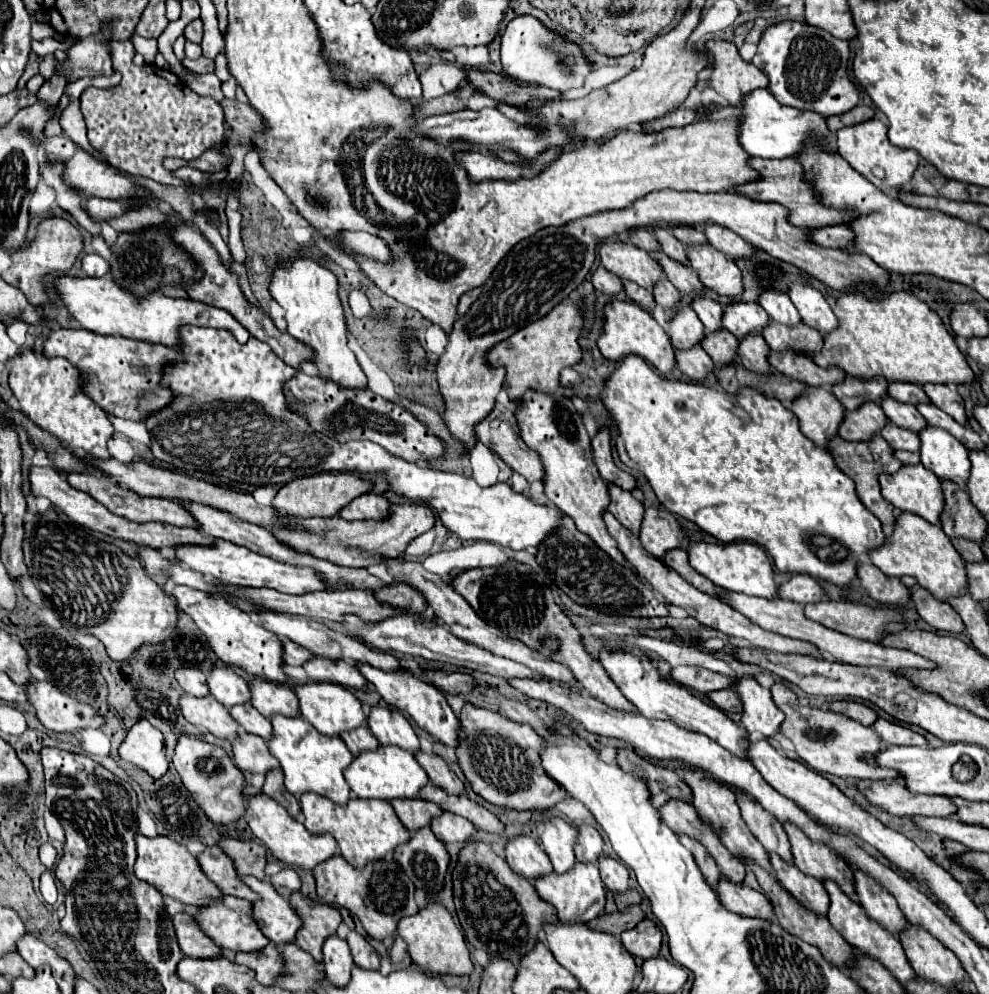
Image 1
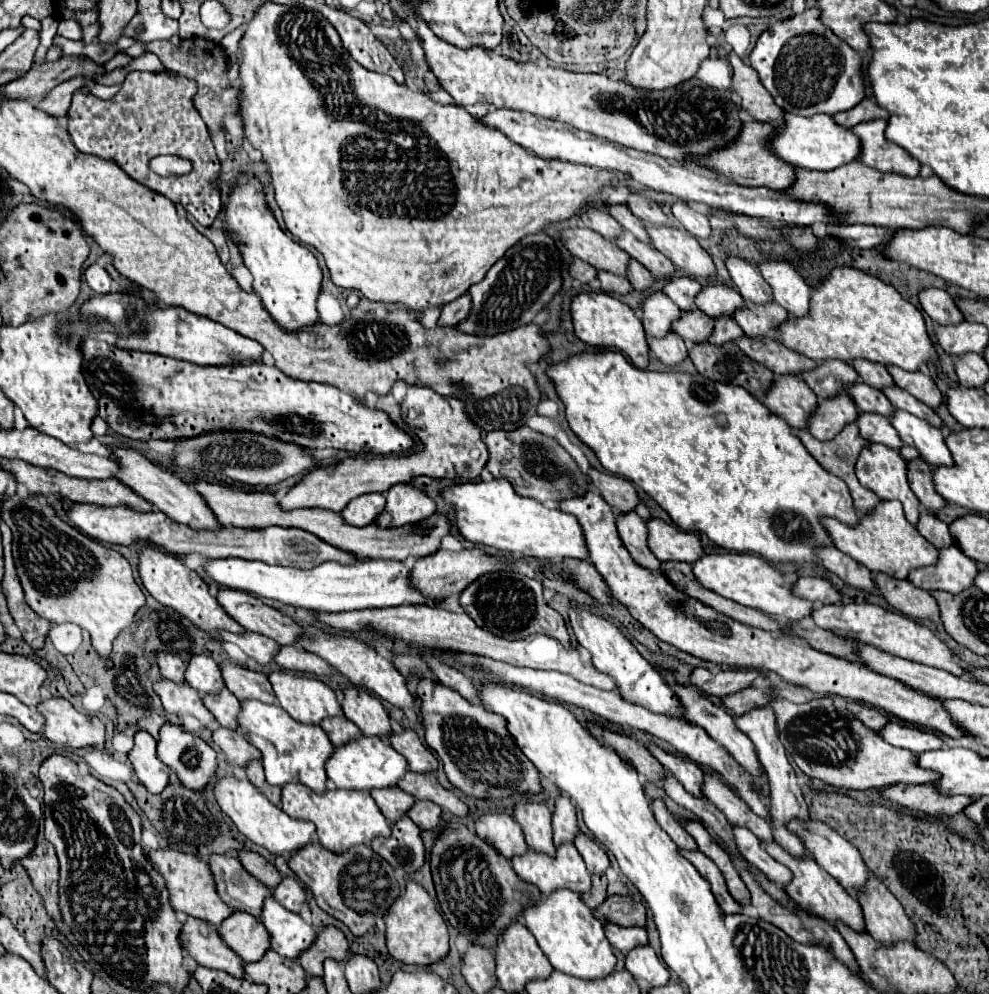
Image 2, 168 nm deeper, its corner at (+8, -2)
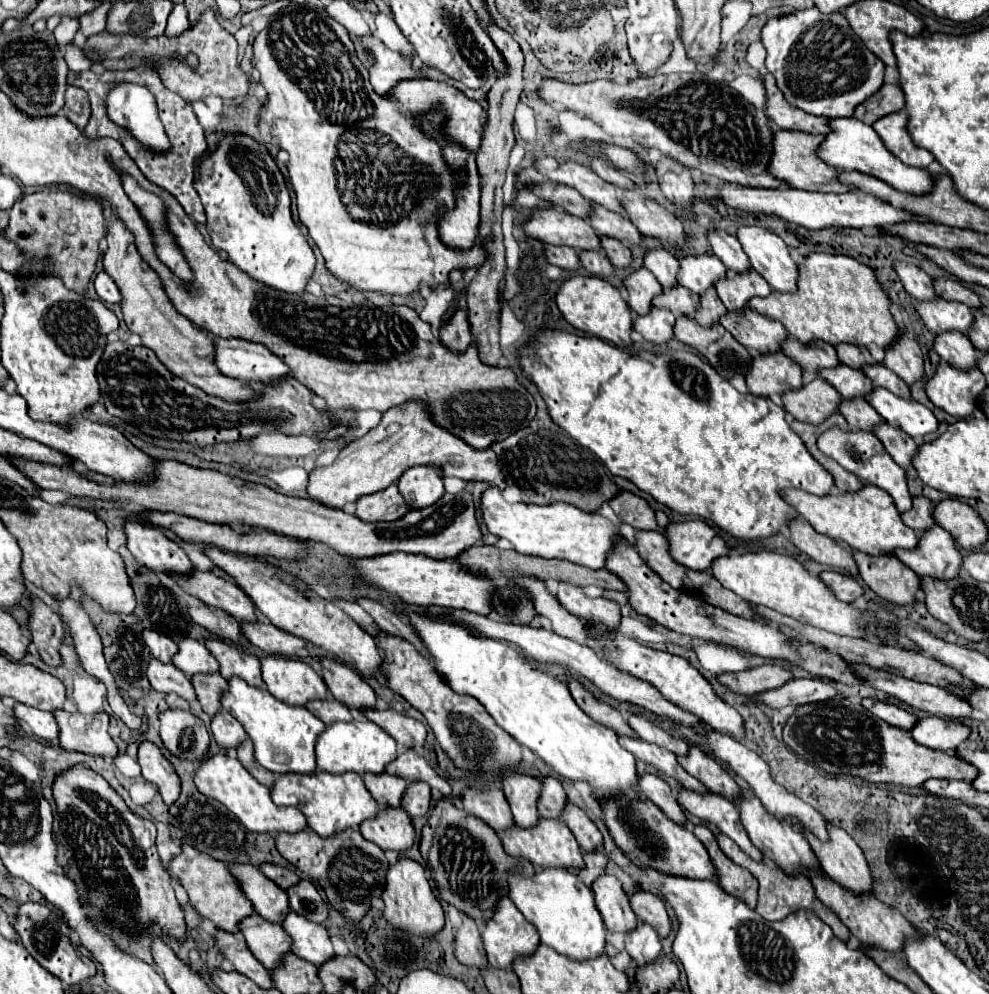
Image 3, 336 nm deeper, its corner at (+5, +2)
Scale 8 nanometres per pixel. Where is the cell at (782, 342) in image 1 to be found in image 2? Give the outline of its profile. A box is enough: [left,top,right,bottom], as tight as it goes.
[734,303,790,337]

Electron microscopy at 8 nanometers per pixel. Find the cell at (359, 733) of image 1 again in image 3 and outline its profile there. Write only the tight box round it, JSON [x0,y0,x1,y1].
[307,695,353,725]

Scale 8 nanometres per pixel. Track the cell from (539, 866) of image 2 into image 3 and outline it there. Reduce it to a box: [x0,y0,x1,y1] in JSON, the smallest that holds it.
[501,819,583,867]

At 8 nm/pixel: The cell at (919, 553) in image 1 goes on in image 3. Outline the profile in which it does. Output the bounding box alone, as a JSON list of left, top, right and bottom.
[781,485,917,555]

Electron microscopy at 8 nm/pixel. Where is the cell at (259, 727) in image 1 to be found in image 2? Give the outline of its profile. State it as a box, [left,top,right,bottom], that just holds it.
[204,689,240,729]

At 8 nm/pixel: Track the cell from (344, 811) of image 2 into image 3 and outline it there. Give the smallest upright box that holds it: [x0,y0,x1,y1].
[271,769,377,837]

